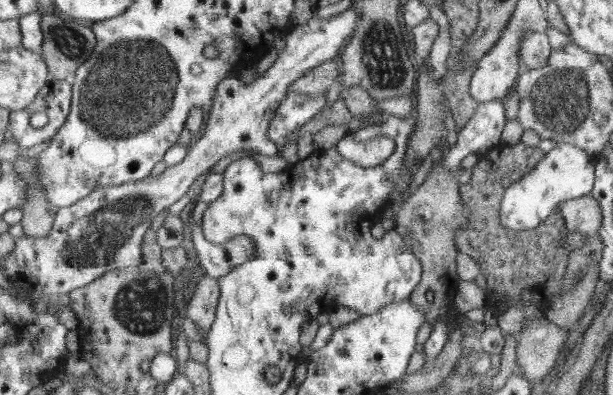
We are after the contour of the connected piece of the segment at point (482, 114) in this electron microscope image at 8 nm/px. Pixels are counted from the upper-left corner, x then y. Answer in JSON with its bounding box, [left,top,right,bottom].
[444,99,507,171]

